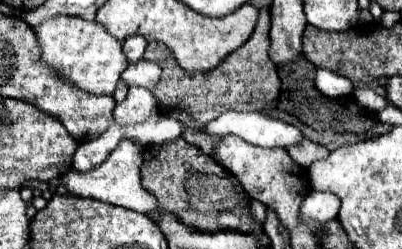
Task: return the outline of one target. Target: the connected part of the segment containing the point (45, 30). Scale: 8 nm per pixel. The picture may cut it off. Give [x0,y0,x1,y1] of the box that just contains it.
[33,16,129,96]

